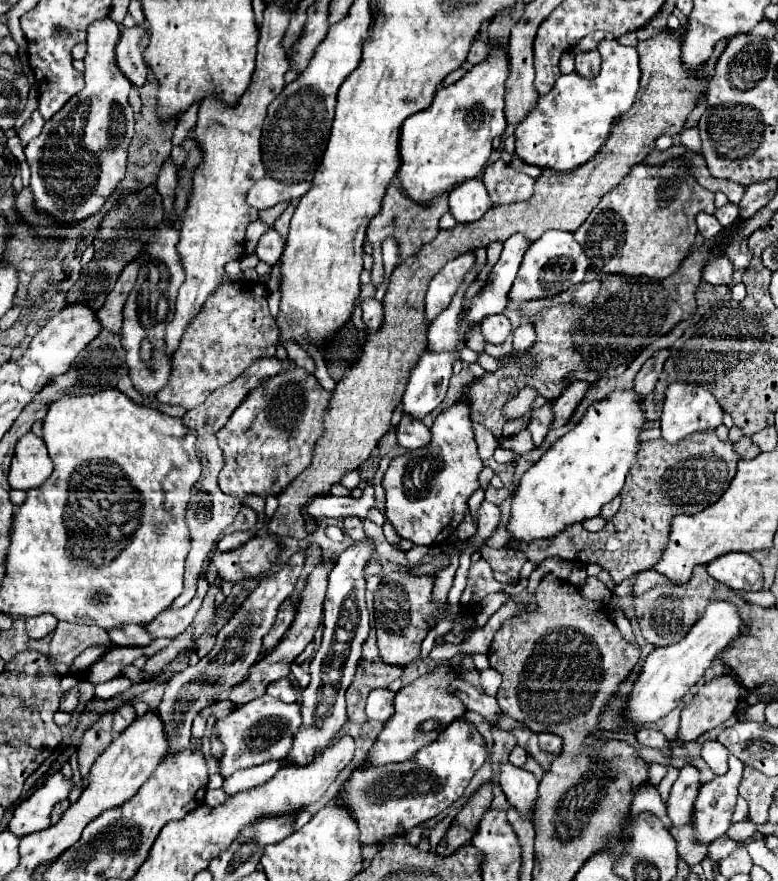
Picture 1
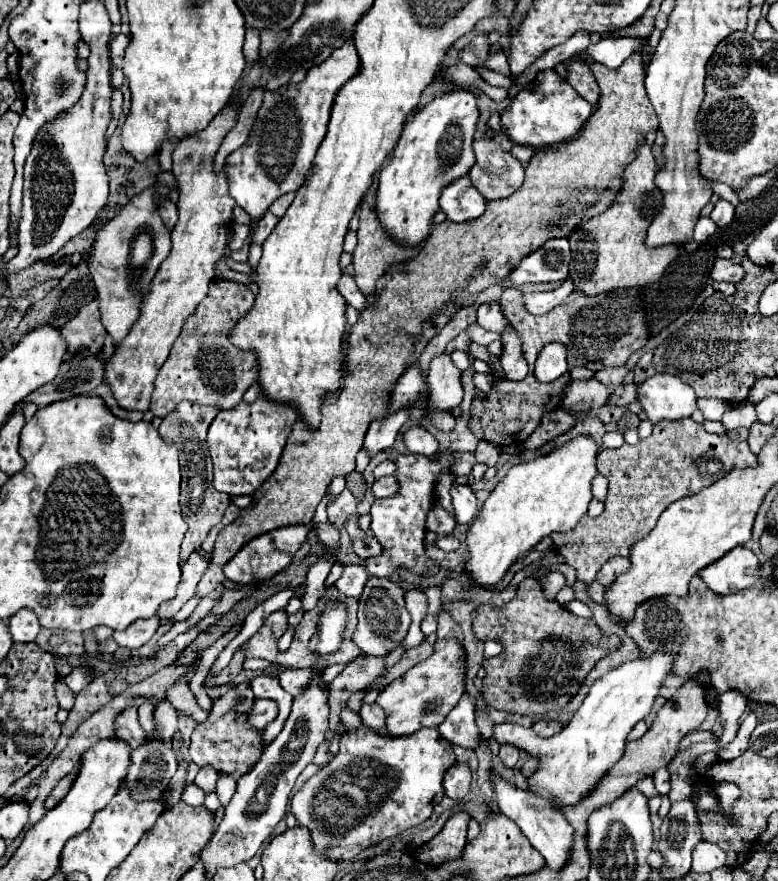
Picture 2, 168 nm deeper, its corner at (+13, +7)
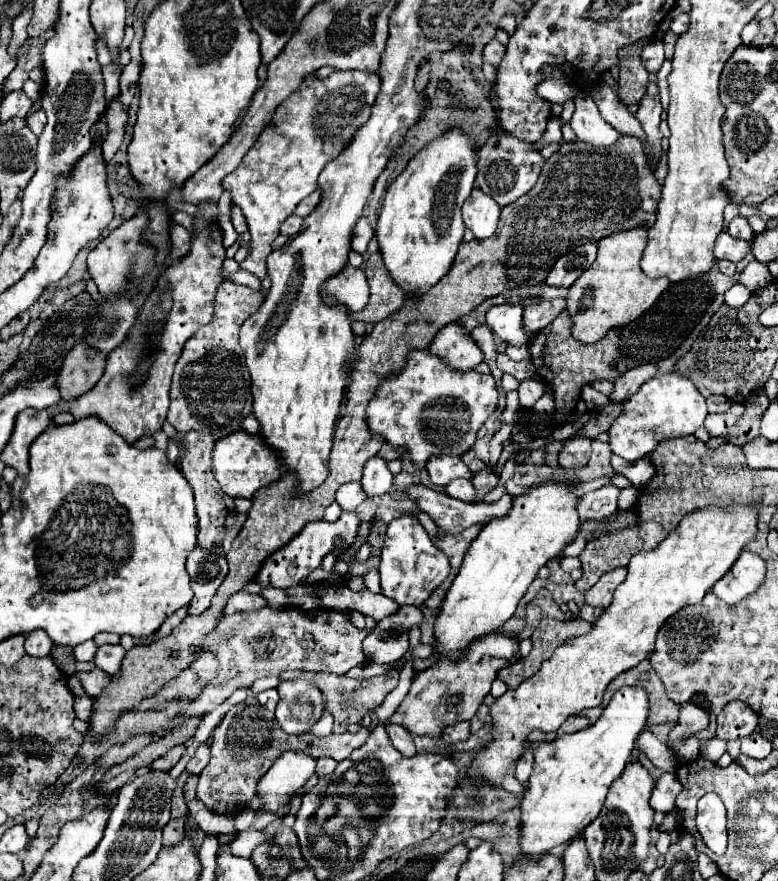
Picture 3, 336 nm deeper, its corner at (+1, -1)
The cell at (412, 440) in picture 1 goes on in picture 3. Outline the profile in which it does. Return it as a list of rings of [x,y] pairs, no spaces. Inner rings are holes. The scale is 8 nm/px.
[[[432,457],[426,465],[428,469],[428,475],[430,475],[430,481],[432,485],[446,485],[450,479],[472,479],[474,473],[462,463],[460,457]]]

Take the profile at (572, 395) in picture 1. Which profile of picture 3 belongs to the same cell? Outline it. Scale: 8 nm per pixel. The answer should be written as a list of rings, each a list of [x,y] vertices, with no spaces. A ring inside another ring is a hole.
[[[644,363],[634,369],[628,369],[614,381],[614,391],[612,391],[610,399],[614,403],[622,403],[624,399],[628,399],[628,395],[636,393],[636,389],[640,389],[640,385],[644,381],[652,379],[656,375],[656,371],[658,371],[658,367],[654,363]]]

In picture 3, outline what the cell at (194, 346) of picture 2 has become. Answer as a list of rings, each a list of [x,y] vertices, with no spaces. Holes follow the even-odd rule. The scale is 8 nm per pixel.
[[[228,279],[220,283],[214,299],[212,321],[200,327],[186,341],[174,367],[168,423],[176,431],[198,431],[214,439],[222,439],[230,433],[236,433],[242,421],[252,413],[252,385],[244,365],[242,349],[238,345],[238,331],[242,323],[260,309],[262,301],[264,295],[260,291],[240,287]]]

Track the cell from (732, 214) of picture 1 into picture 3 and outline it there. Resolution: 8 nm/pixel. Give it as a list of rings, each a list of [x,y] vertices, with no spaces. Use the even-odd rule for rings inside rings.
[[[734,217],[730,223],[728,223],[728,229],[726,229],[732,237],[736,239],[744,239],[744,241],[752,241],[754,237],[754,231],[752,227],[748,225],[748,221],[744,217]]]

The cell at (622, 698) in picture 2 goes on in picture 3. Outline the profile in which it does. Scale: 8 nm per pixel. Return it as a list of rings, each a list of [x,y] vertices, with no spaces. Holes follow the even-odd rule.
[[[624,687],[618,693],[614,693],[614,697],[608,703],[608,707],[604,709],[602,717],[594,725],[584,729],[582,733],[562,735],[548,745],[544,745],[544,743],[530,745],[534,751],[534,771],[530,775],[524,799],[520,801],[520,811],[522,811],[522,815],[520,815],[520,855],[522,857],[534,859],[534,861],[542,859],[552,847],[568,843],[570,839],[580,835],[586,825],[590,825],[598,817],[598,813],[604,805],[604,799],[608,795],[608,789],[620,777],[626,763],[630,761],[630,755],[636,747],[636,737],[644,729],[646,717],[648,717],[648,695],[640,687]]]

